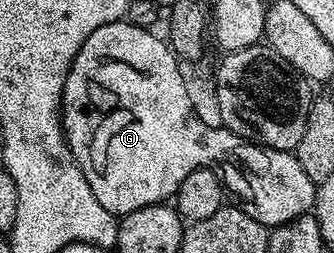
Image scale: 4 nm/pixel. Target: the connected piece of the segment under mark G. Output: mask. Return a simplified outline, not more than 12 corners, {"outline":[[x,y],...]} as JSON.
{"outline":[[96,27],[60,110],[100,207],[173,198],[192,171],[242,169],[235,202],[307,216],[297,156],[194,113],[169,44]]}

